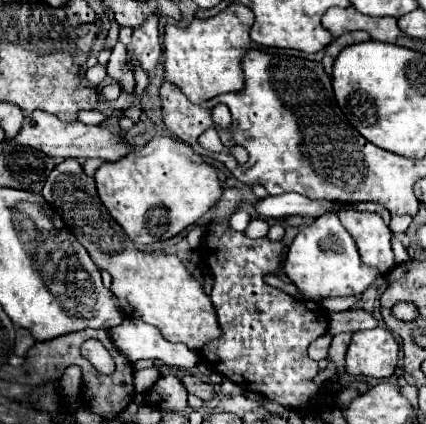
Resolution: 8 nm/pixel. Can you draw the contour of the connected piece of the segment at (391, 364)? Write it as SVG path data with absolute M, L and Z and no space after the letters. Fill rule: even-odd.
M389 329L357 331L347 349L347 373L353 377L387 379L397 367L399 345Z

